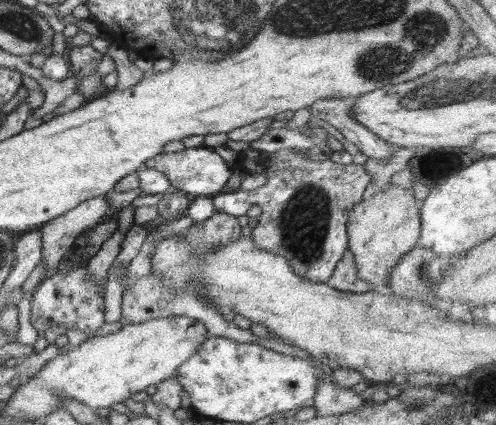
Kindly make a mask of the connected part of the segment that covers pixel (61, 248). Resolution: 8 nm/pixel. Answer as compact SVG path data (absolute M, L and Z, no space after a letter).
M102 195L73 210L39 226L42 234L42 264L48 268L47 274L60 270L70 252L76 250L75 240L85 228L94 228L101 218L115 216L117 210L107 203L107 195Z

